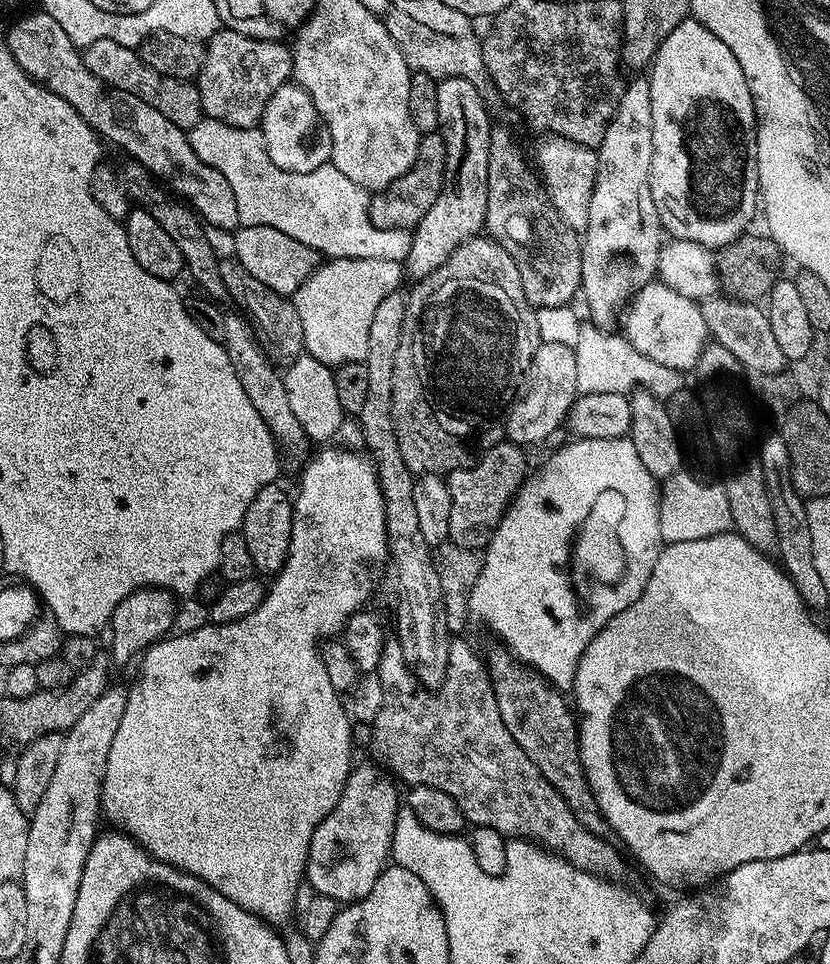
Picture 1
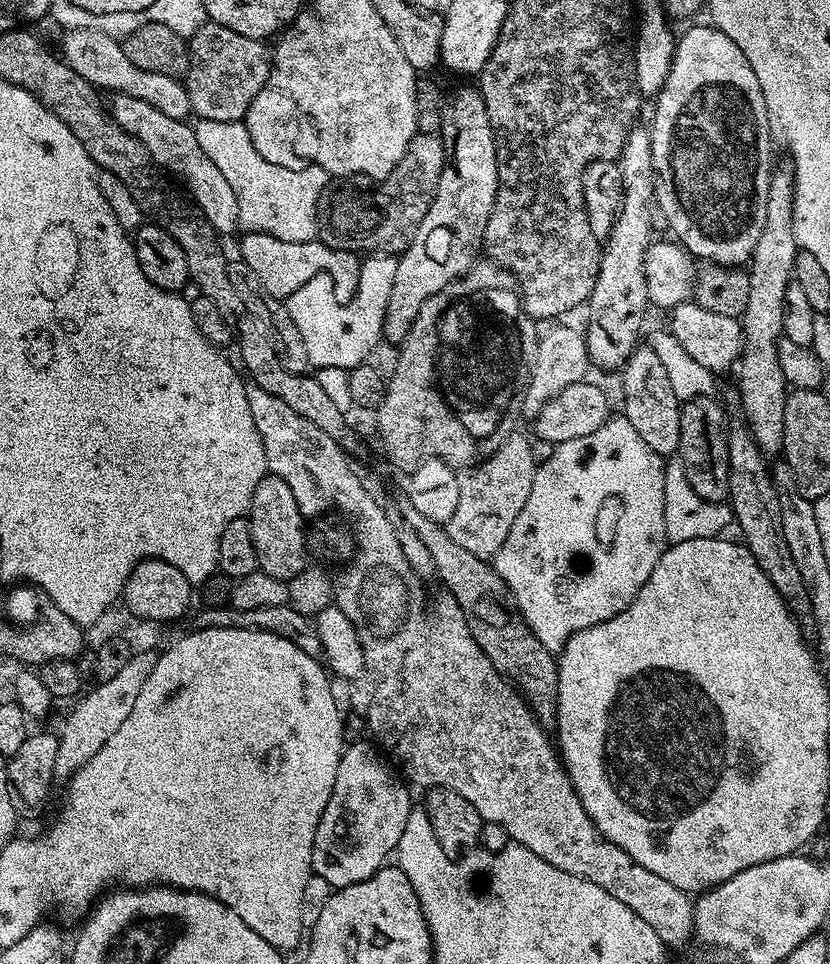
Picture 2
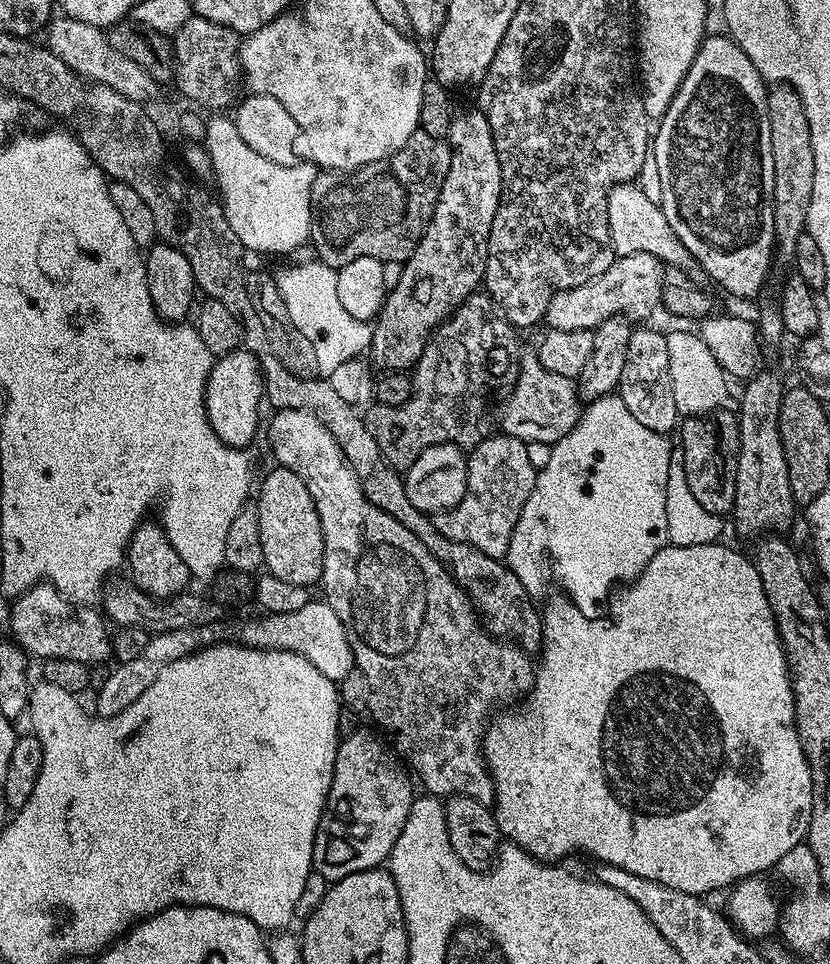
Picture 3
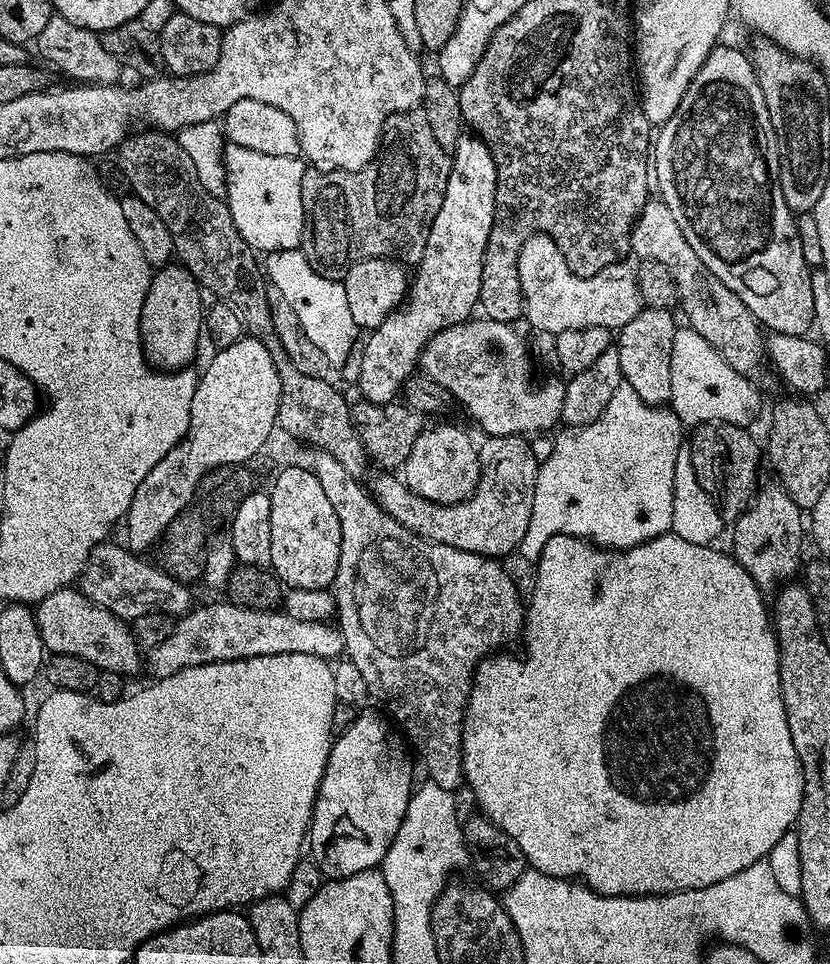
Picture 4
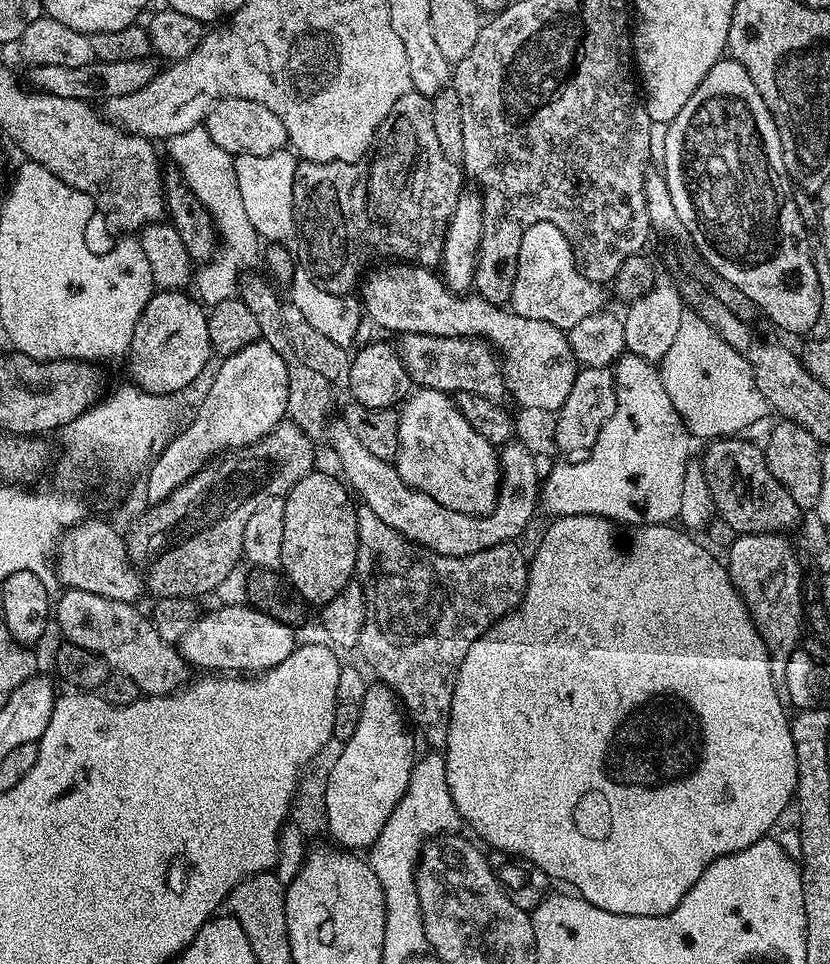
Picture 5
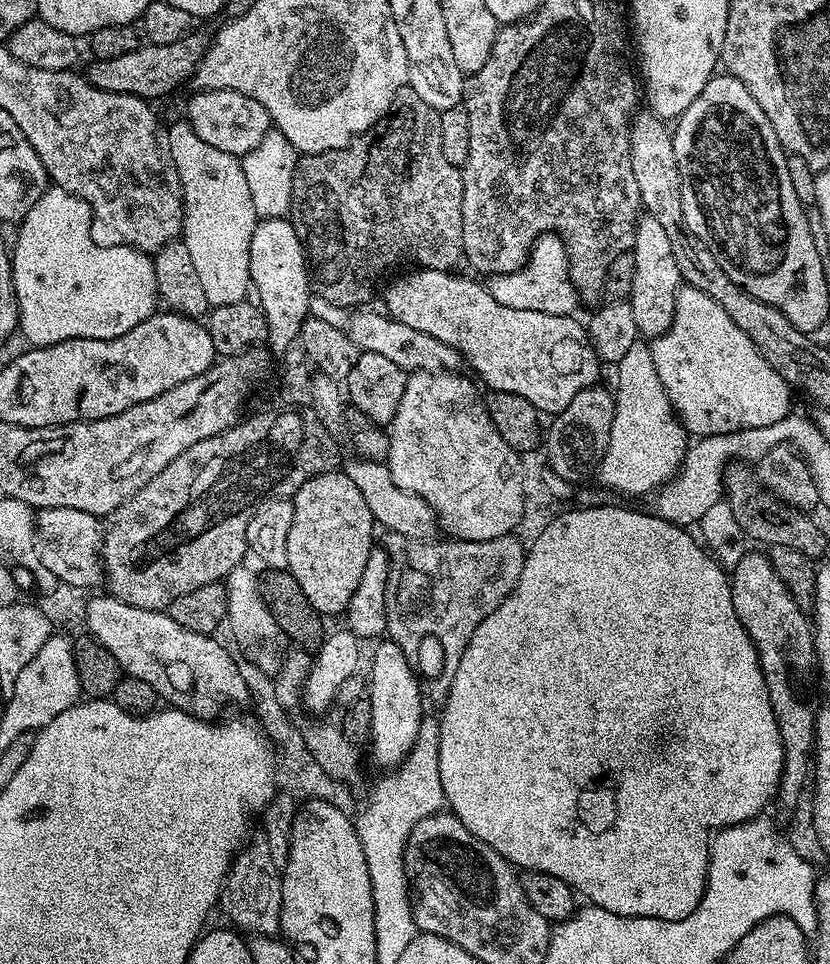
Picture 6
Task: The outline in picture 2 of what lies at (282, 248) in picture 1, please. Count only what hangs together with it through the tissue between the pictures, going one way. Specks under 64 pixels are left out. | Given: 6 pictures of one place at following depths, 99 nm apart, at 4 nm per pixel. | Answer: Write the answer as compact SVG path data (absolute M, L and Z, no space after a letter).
M244 232L239 237L241 258L253 272L254 278L261 283L267 294L280 301L287 301L298 286L309 282L314 274L328 273L337 298L344 304L349 304L356 294L360 282L361 257L354 252L334 250L326 246L319 238L306 242L282 242L282 238L274 238L265 232Z

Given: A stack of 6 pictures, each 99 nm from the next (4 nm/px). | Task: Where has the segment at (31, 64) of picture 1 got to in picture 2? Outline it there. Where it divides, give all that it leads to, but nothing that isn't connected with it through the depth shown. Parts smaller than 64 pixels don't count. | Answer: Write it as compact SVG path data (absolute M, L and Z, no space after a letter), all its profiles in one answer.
M117 92L111 97L111 100L110 111L114 122L118 122L118 126L122 126L122 130L126 130L131 136L138 138L138 142L142 142L142 146L146 146L157 169L163 170L165 173L173 172L184 183L183 191L199 208L200 213L206 218L206 222L210 222L214 231L221 237L237 235L240 228L240 193L224 177L222 170L218 170L218 166L214 166L214 162L210 162L210 158L206 158L202 146L198 146L195 127L191 123L162 114L162 110L150 106L150 102L141 102L138 98L130 98L130 94Z

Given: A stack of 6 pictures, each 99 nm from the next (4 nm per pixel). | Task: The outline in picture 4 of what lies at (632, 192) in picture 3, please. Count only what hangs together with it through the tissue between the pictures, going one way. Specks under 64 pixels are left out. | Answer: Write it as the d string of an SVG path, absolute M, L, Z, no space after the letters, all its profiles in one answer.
M652 198L644 205L632 228L630 250L637 259L658 261L670 270L679 292L678 306L687 318L687 325L714 346L736 372L751 380L758 379L766 362L766 338L762 326L738 294L715 277L698 257L663 200Z

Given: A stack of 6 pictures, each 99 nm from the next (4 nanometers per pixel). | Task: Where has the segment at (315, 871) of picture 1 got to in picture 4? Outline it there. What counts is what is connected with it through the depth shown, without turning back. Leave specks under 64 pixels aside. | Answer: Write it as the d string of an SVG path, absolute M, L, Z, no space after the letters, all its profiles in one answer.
M361 711L350 728L332 742L306 837L311 860L320 867L321 877L328 880L341 880L362 870L379 869L384 863L384 855L390 850L390 842L394 842L394 834L398 834L398 826L402 826L402 818L406 818L408 803L414 791L412 764L408 761L410 752L394 731L393 725L383 715L380 716Z

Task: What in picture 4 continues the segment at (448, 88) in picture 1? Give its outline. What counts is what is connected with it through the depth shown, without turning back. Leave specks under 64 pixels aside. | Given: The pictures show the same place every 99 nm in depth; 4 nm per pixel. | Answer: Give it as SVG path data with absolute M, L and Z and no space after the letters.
M461 134L450 159L452 169L446 182L446 194L442 198L442 206L438 206L438 214L434 214L434 222L426 238L426 250L419 264L415 265L408 295L400 307L367 333L368 341L362 344L362 370L358 370L355 383L364 395L361 397L369 404L393 403L401 395L404 383L417 371L420 355L430 338L450 326L464 323L477 311L480 303L482 258L486 254L486 242L496 213L496 167L486 142L475 134Z

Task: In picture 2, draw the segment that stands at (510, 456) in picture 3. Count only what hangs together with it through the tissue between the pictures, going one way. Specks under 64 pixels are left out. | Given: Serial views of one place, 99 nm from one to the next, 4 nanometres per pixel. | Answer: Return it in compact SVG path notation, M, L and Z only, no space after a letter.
M511 434L480 464L459 469L458 507L445 524L450 538L480 560L495 558L502 550L502 542L506 542L506 534L510 534L510 526L514 526L514 518L518 518L526 498L530 498L537 467L538 456L532 453L527 438Z

